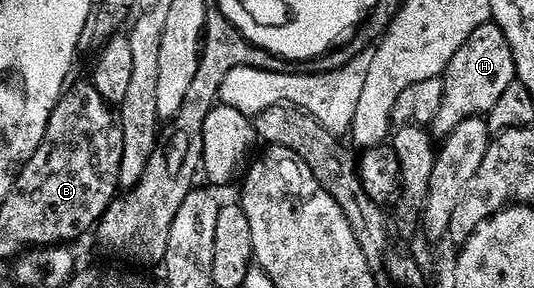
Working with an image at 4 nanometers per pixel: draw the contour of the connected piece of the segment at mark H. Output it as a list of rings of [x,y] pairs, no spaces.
[[[489,21],[473,32],[473,36],[456,52],[447,66],[443,78],[443,110],[452,110],[459,118],[476,117],[477,112],[488,112],[494,108],[505,90],[517,80],[513,52],[505,32]]]

